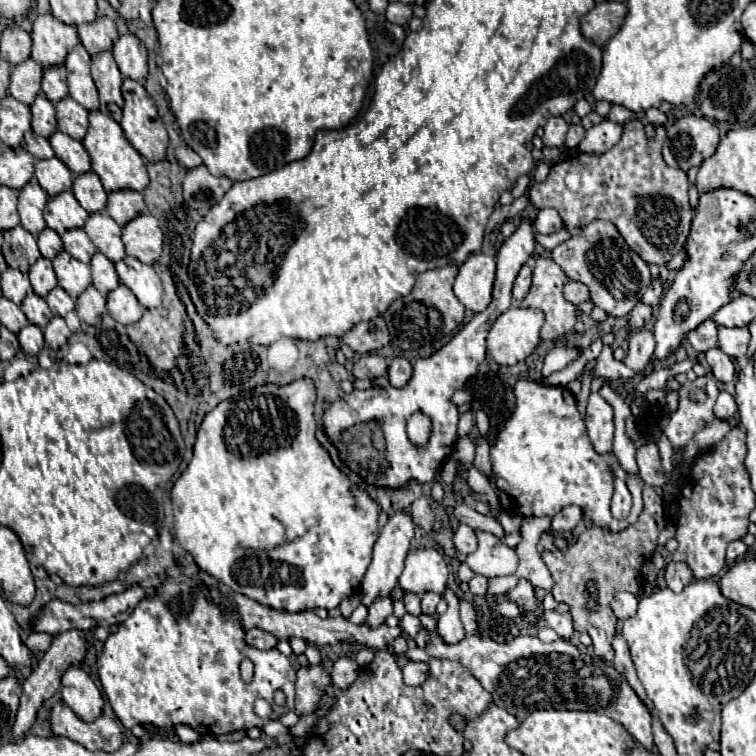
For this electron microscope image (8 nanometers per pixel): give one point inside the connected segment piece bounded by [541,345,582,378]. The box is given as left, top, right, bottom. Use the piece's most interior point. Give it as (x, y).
(558, 357)

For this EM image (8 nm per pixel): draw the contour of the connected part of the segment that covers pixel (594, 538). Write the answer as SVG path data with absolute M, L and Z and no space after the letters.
M644 485L642 491L644 497L644 511L640 513L640 519L632 523L632 527L626 527L624 531L612 533L604 531L604 527L590 525L574 545L566 549L554 549L554 551L544 551L542 561L546 563L554 587L552 595L558 603L566 603L570 607L572 619L574 619L574 629L586 629L588 635L592 637L594 653L602 657L604 661L614 659L612 651L612 637L616 631L616 617L610 609L610 599L618 591L632 591L636 593L640 587L640 567L652 557L656 549L656 537L660 533L660 525L664 519L664 509L662 509L662 499L660 495Z

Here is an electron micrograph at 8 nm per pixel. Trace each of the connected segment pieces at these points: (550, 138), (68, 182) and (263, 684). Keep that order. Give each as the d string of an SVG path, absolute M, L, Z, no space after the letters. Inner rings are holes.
M562 117L548 119L548 123L544 125L544 137L542 137L544 145L546 147L562 147L566 131L568 131L568 123Z
M58 157L36 161L34 175L36 175L40 187L48 195L58 195L60 191L68 191L72 187L72 179L74 179L74 173Z
M180 575L176 579L168 579L158 587L154 599L140 601L132 615L124 623L120 623L118 633L106 639L96 665L102 689L110 705L114 707L116 717L128 729L136 723L154 725L160 729L170 729L182 723L192 727L200 735L224 735L238 729L262 727L264 719L254 713L254 701L260 697L272 705L270 719L278 719L282 711L294 709L296 671L292 669L288 657L282 655L278 649L258 651L248 647L244 643L244 631L238 623L238 615L228 613L226 617L222 617L220 609L206 599L198 577ZM244 657L250 657L254 663L254 679L250 683L244 683L240 679L238 667ZM274 689L282 689L286 693L286 707L276 707L272 703Z

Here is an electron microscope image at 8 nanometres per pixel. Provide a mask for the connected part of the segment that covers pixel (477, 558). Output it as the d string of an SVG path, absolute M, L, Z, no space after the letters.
M476 529L476 537L480 541L480 549L466 557L466 565L484 577L500 577L510 575L518 567L518 555L512 547L500 543L492 533Z

